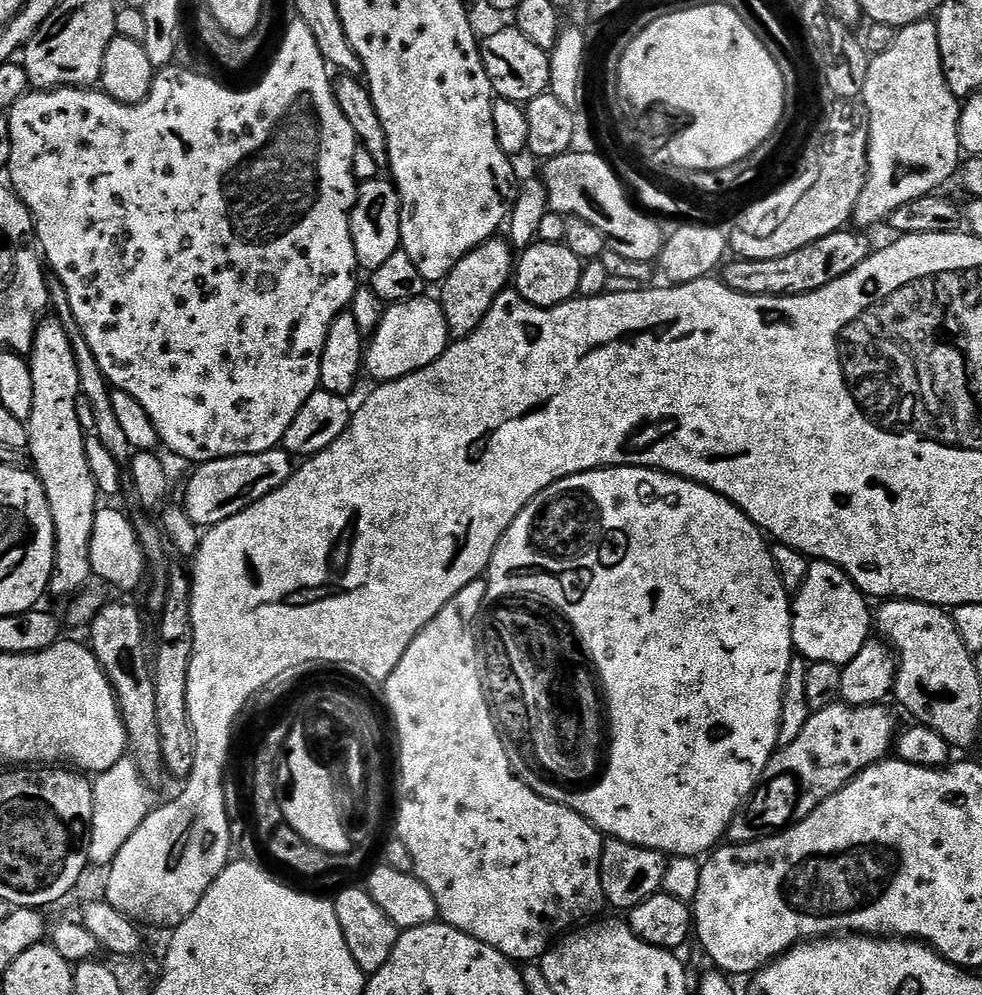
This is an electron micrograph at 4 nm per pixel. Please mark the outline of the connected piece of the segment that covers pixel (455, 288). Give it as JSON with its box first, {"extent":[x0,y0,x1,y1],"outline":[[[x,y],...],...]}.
{"extent":[438,238,514,338],"outline":[[[493,238],[470,250],[454,270],[442,281],[444,288],[438,293],[438,299],[444,317],[448,323],[449,337],[459,338],[469,336],[482,322],[484,315],[490,310],[490,306],[509,287],[514,276],[514,248],[507,239]]]}

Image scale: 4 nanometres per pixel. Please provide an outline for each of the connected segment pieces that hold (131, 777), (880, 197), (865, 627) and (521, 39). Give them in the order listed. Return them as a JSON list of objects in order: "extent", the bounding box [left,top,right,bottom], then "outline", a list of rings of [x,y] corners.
[{"extent":[88,758,154,866],"outline":[[[130,758],[110,766],[108,772],[99,773],[92,785],[92,827],[88,841],[88,859],[93,865],[108,866],[123,844],[148,816],[154,802],[148,797],[145,777]]]},{"extent":[851,18,962,230],"outline":[[[929,18],[919,20],[913,24],[907,24],[906,27],[897,31],[896,37],[894,38],[894,46],[890,46],[890,50],[886,50],[886,54],[878,54],[869,59],[866,86],[864,87],[864,95],[862,97],[862,107],[868,121],[868,173],[864,179],[862,194],[858,194],[858,202],[852,211],[851,223],[855,225],[857,229],[868,230],[864,228],[872,228],[875,224],[883,225],[890,218],[890,214],[894,214],[894,210],[899,210],[901,206],[906,206],[906,202],[914,202],[914,198],[931,196],[937,190],[943,189],[940,187],[942,187],[951,176],[953,179],[953,177],[957,175],[962,163],[962,149],[960,147],[960,110],[962,104],[957,96],[950,90],[950,86],[944,77],[942,54],[938,46],[938,26],[936,25],[935,19]]]},{"extent":[792,560,874,665],"outline":[[[812,560],[806,570],[802,586],[792,600],[792,647],[809,662],[830,662],[845,665],[862,650],[862,646],[874,632],[874,612],[863,592],[838,566],[825,560]]]},{"extent":[480,26,552,106],"outline":[[[515,26],[481,39],[480,53],[482,66],[486,66],[486,74],[490,78],[490,86],[499,99],[527,106],[531,100],[549,91],[552,82],[549,53],[534,46],[534,42],[530,42],[530,38],[526,38],[526,34],[522,34],[522,30]]]}]

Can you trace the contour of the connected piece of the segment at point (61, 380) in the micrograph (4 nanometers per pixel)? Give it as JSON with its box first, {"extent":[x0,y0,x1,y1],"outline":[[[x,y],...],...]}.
{"extent":[26,318,98,598],"outline":[[[44,318],[37,324],[28,365],[34,378],[34,410],[30,410],[30,418],[26,422],[26,452],[32,455],[31,467],[46,490],[46,502],[50,502],[56,539],[56,557],[48,592],[72,598],[85,591],[89,587],[88,580],[93,579],[90,534],[94,530],[98,493],[94,476],[86,463],[86,429],[78,422],[76,413],[76,399],[81,395],[78,367],[71,340],[59,320]]]}

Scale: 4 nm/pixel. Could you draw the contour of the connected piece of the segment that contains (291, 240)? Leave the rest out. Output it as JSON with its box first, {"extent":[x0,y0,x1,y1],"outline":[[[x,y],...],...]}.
{"extent":[6,18,358,466],"outline":[[[299,18],[293,19],[293,24],[285,30],[284,37],[280,40],[280,49],[277,50],[276,57],[273,58],[272,65],[268,68],[268,73],[253,88],[248,88],[245,92],[235,92],[232,88],[223,88],[218,81],[211,80],[210,77],[203,76],[200,72],[191,72],[188,68],[176,67],[169,66],[159,69],[152,77],[150,94],[145,100],[137,104],[119,104],[118,101],[107,96],[102,90],[86,88],[53,88],[51,90],[29,91],[28,95],[23,96],[7,113],[12,145],[10,146],[10,162],[6,169],[6,175],[9,176],[7,179],[16,195],[24,201],[24,204],[32,212],[34,236],[35,239],[40,239],[39,251],[42,253],[47,267],[51,271],[52,268],[56,271],[53,272],[55,279],[62,282],[62,286],[66,290],[66,298],[70,298],[70,310],[74,310],[74,318],[78,322],[78,326],[81,327],[81,332],[85,336],[86,342],[89,343],[90,350],[93,351],[94,358],[97,359],[98,366],[101,367],[101,372],[109,385],[113,389],[130,394],[130,398],[134,398],[138,402],[138,406],[142,406],[142,410],[146,410],[146,414],[150,414],[150,422],[154,422],[154,430],[158,430],[158,438],[163,447],[168,447],[174,455],[181,456],[184,460],[193,460],[191,463],[199,466],[218,458],[262,454],[270,451],[271,448],[281,447],[286,430],[290,430],[290,422],[294,422],[294,414],[298,414],[298,410],[302,410],[306,398],[310,398],[310,394],[314,394],[320,388],[322,350],[326,346],[330,326],[336,315],[351,305],[358,287],[358,281],[356,281],[358,265],[354,242],[352,241],[352,231],[350,230],[350,222],[352,221],[350,213],[352,207],[356,205],[358,187],[356,175],[352,172],[352,163],[358,141],[354,134],[354,126],[350,126],[346,114],[342,114],[342,106],[338,106],[338,102],[334,98],[333,77],[318,50],[318,42],[314,42],[314,34],[310,34],[306,22],[302,22]]]}

